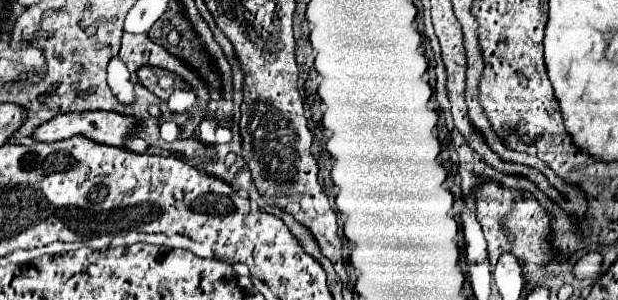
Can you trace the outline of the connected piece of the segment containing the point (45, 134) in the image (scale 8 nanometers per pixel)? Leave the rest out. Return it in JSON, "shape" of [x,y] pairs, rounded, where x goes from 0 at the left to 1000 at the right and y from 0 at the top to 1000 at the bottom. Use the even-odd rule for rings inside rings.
{"shape":[[[168,367],[113,373],[113,380],[87,387],[78,407],[65,413],[52,440],[52,460],[61,473],[87,473],[87,467],[117,460],[129,447],[155,480],[197,487],[204,447],[210,447],[214,413],[217,393],[188,373],[168,373]]]}

